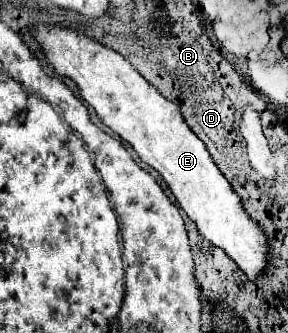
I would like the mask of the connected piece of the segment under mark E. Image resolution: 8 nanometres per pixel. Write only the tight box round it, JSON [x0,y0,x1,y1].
[32,24,268,280]

